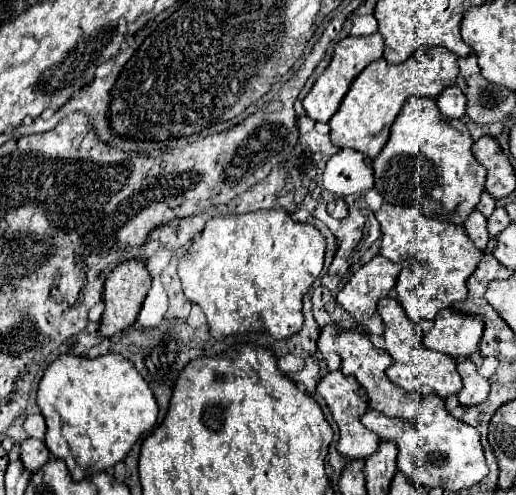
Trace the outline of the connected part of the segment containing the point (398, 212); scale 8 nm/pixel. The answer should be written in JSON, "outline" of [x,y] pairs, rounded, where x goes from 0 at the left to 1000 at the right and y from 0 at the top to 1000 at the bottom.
{"outline":[[[744,410],[725,434],[740,463],[736,515],[756,527],[795,527],[795,539],[771,556],[767,608],[802,653],[837,648],[849,628],[868,624],[880,608],[903,604],[903,564],[934,523],[934,507],[922,503],[895,455],[822,438],[810,418],[771,418],[756,410]]]}

